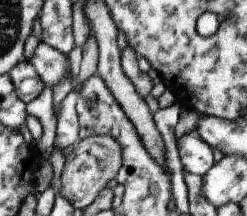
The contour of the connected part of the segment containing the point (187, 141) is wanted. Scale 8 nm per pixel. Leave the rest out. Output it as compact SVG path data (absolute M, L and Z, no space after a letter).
M196 133L178 138L177 150L182 167L191 174L204 175L214 163L211 147Z

